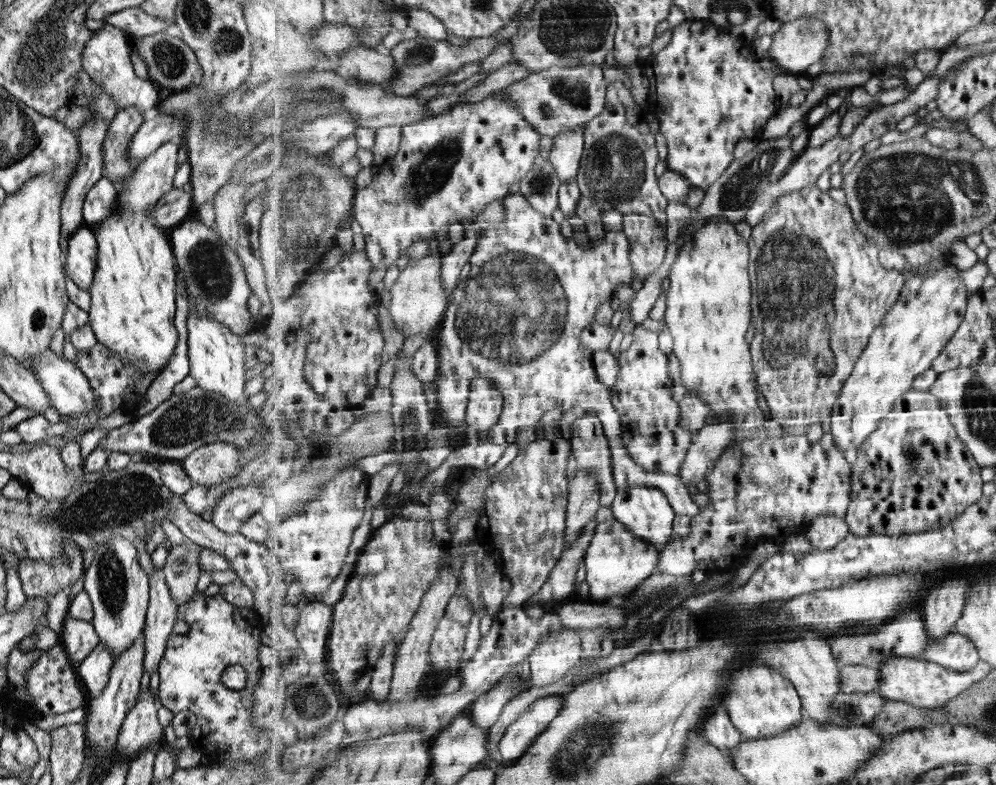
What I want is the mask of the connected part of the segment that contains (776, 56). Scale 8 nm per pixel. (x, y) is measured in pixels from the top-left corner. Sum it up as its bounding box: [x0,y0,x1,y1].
[766,16,830,75]

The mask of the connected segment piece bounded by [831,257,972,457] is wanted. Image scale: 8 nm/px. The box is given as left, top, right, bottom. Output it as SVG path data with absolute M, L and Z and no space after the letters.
M949 257L945 259L945 263L953 267L945 267L939 271L935 269L919 271L906 281L897 304L891 307L879 328L872 333L867 350L864 350L854 366L855 372L851 373L847 384L843 385L839 404L835 404L833 408L831 432L833 432L834 444L844 456L852 457L854 451L879 428L881 420L894 409L895 402L905 392L911 391L919 374L932 368L934 360L945 350L948 342L965 320L972 294L969 295L965 284L958 277L957 270L961 268L952 264Z

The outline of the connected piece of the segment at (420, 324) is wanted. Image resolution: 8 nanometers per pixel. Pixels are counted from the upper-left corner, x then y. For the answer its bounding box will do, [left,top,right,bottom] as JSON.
[390,253,449,336]

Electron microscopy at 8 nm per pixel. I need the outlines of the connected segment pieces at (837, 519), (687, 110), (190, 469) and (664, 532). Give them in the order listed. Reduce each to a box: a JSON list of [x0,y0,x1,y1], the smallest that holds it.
[[806,516,850,548],[643,18,782,189],[181,442,240,486],[610,485,675,547]]

